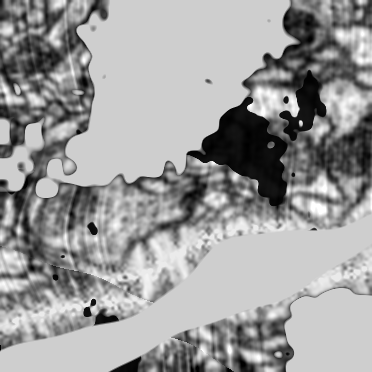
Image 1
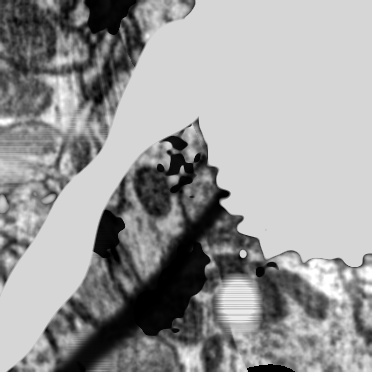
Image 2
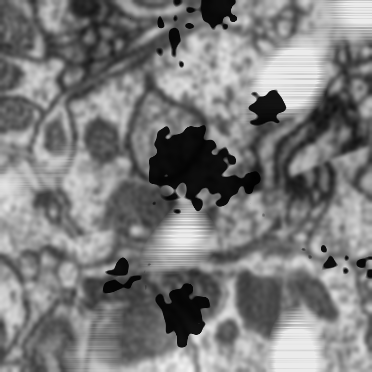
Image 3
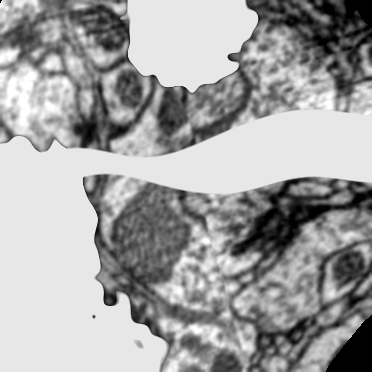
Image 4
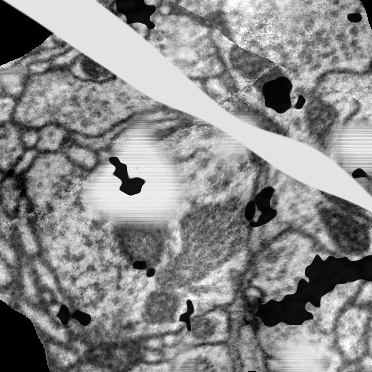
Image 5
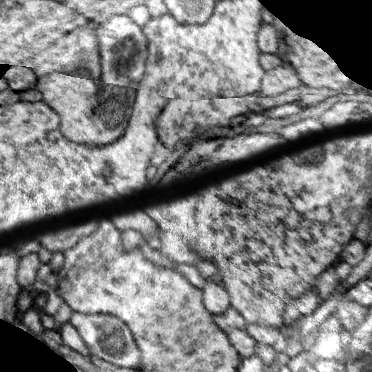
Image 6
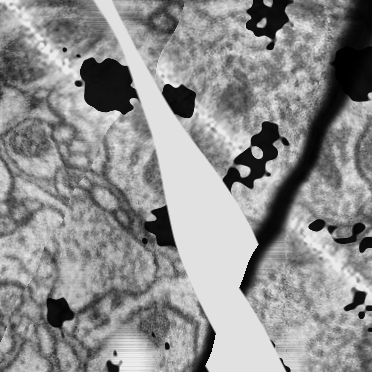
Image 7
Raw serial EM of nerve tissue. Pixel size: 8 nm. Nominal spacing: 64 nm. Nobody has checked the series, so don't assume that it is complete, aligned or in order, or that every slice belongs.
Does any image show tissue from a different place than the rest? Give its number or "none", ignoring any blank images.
1

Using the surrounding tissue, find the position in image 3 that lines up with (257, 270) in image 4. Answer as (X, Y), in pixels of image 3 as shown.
(315, 212)

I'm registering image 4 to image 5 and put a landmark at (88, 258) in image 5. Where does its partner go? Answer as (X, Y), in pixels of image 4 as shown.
(261, 50)

